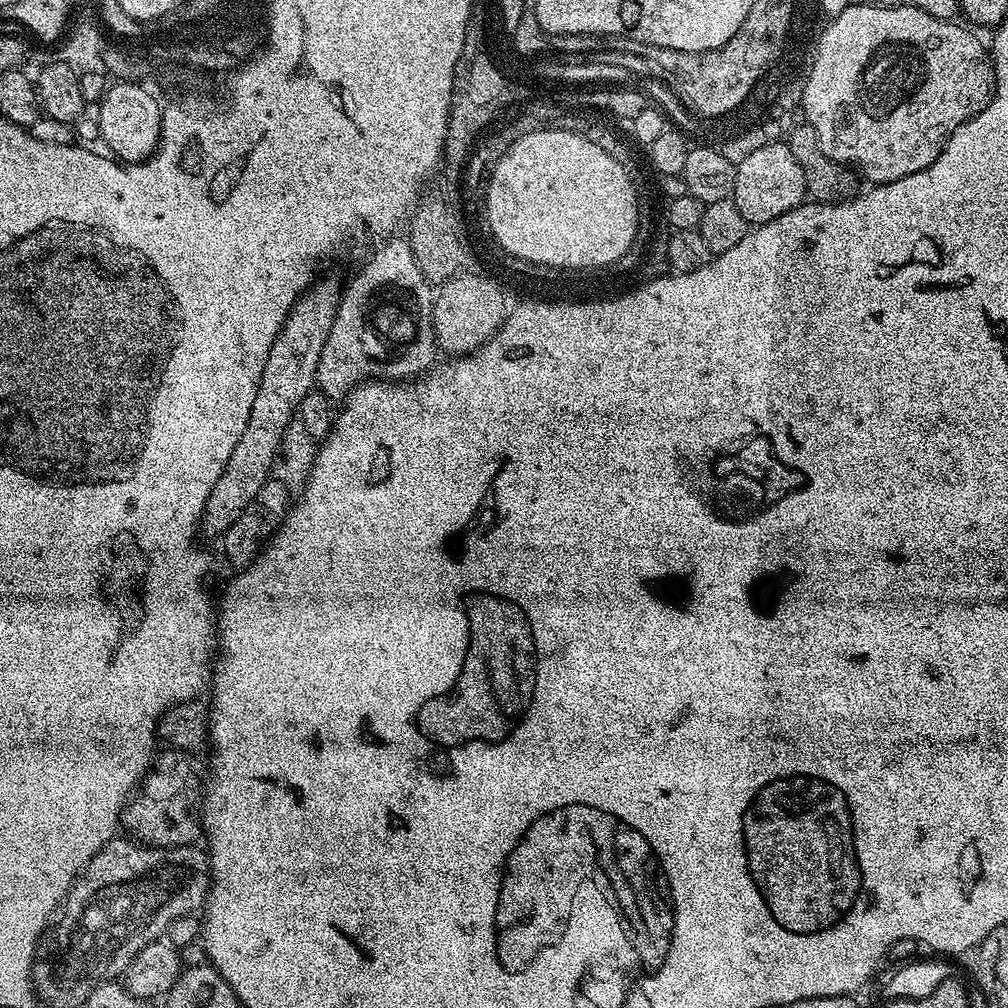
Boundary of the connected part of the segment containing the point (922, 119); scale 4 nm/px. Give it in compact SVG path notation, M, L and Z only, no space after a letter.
M862 2L862 26L860 26L860 22L858 22L858 16L856 16L856 22L854 22L856 26L858 26L858 30L862 32L862 38L858 36L858 56L856 56L856 50L854 48L850 48L850 46L834 46L832 50L830 50L830 46L828 46L828 50L814 50L814 55L810 60L810 67L807 69L806 75L804 76L805 80L805 90L801 94L800 103L802 105L802 113L803 119L810 126L814 126L814 130L818 134L818 142L820 144L832 144L832 146L842 146L840 150L840 154L844 156L844 158L837 158L839 164L845 166L851 166L861 177L865 176L869 181L867 182L869 185L875 186L877 184L889 184L890 182L894 182L898 178L906 178L910 174L918 174L918 170L926 170L934 161L938 158L938 154L942 154L942 150L946 146L946 142L949 138L954 134L954 130L958 130L958 126L962 126L968 120L973 120L973 118L980 113L982 110L986 110L986 106L992 101L992 97L995 95L996 89L996 75L994 74L994 70L992 69L992 58L989 52L989 49L986 47L985 41L984 44L979 40L978 37L975 36L972 31L969 30L963 23L953 22L951 20L939 20L938 18L930 18L930 14L925 14L924 11L918 10L915 6L915 3L912 2L901 2L897 8L879 8L878 6L870 6L866 2Z

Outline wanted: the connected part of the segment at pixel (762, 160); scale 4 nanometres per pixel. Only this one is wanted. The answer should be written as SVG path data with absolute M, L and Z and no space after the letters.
M787 143L763 147L747 154L746 158L736 165L734 190L730 199L749 226L774 222L774 218L805 203L804 177L802 166L798 166L794 154L790 154Z

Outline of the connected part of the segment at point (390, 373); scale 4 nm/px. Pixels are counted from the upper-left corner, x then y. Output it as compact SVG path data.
M389 245L389 248L385 248L383 251L378 250L374 257L365 259L362 266L364 266L364 269L349 282L348 289L343 289L340 303L336 306L336 317L330 326L330 334L326 334L326 346L322 346L322 358L318 358L318 366L316 367L315 387L319 391L325 392L329 401L332 402L343 401L352 391L354 384L367 381L369 378L375 378L380 382L401 382L405 377L405 372L423 368L432 356L431 328L428 325L428 290L424 286L424 281L420 278L420 273L416 271L415 264L412 264L407 249L404 249L401 245Z

